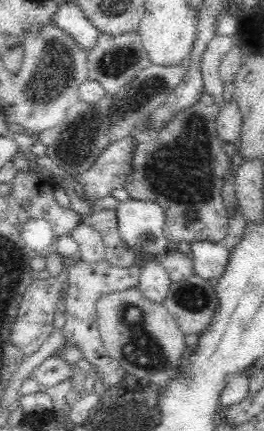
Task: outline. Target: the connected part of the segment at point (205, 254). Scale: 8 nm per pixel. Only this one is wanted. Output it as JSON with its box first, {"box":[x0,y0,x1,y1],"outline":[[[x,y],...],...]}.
{"box":[190,240,229,282],"outline":[[[194,240],[190,243],[190,250],[195,275],[211,282],[223,274],[229,256],[225,243]]]}

